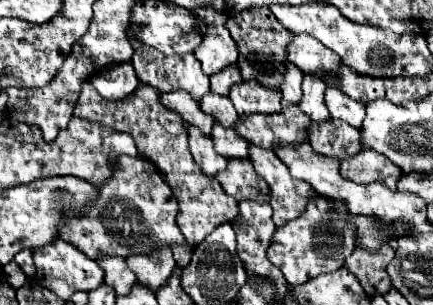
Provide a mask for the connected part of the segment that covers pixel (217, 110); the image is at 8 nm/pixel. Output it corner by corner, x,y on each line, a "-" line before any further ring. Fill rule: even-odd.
207,94
199,100
199,106
205,114
213,116
217,122
221,122
225,128
233,128
235,122
239,120
239,114
235,112
231,100
227,96
219,96
219,94

